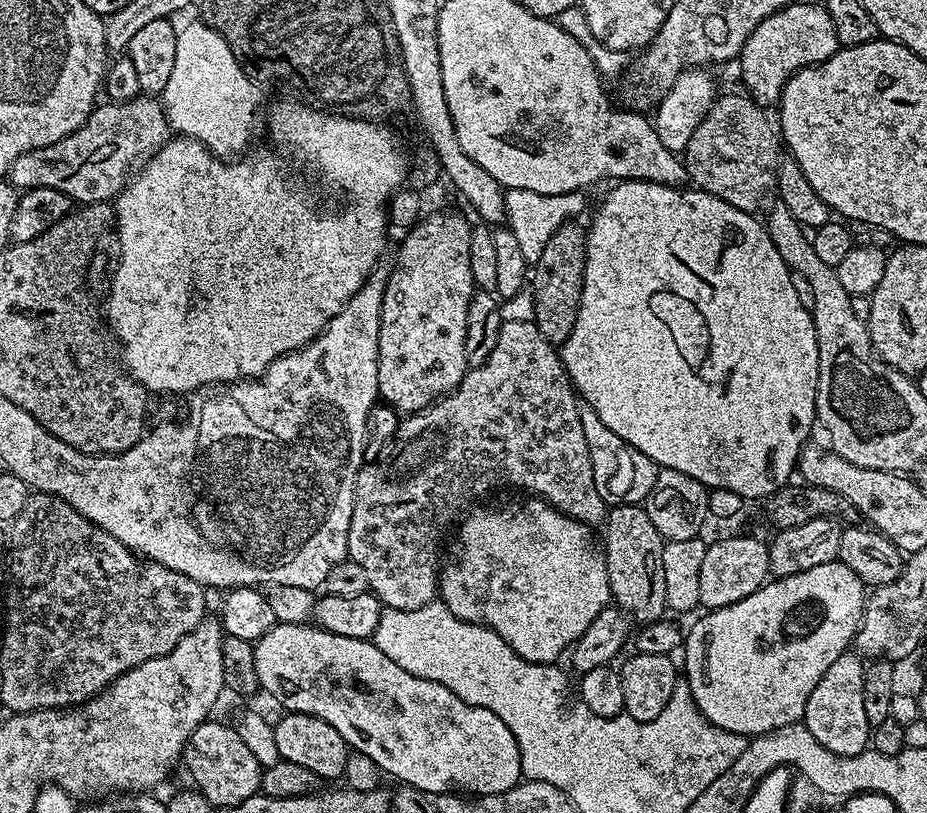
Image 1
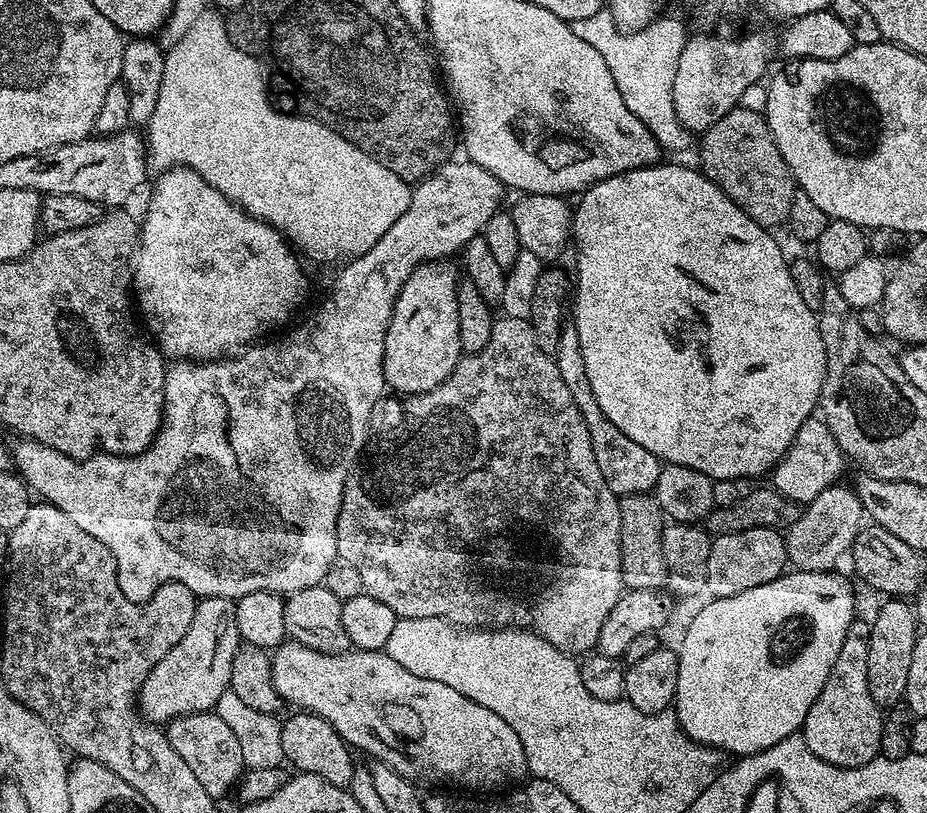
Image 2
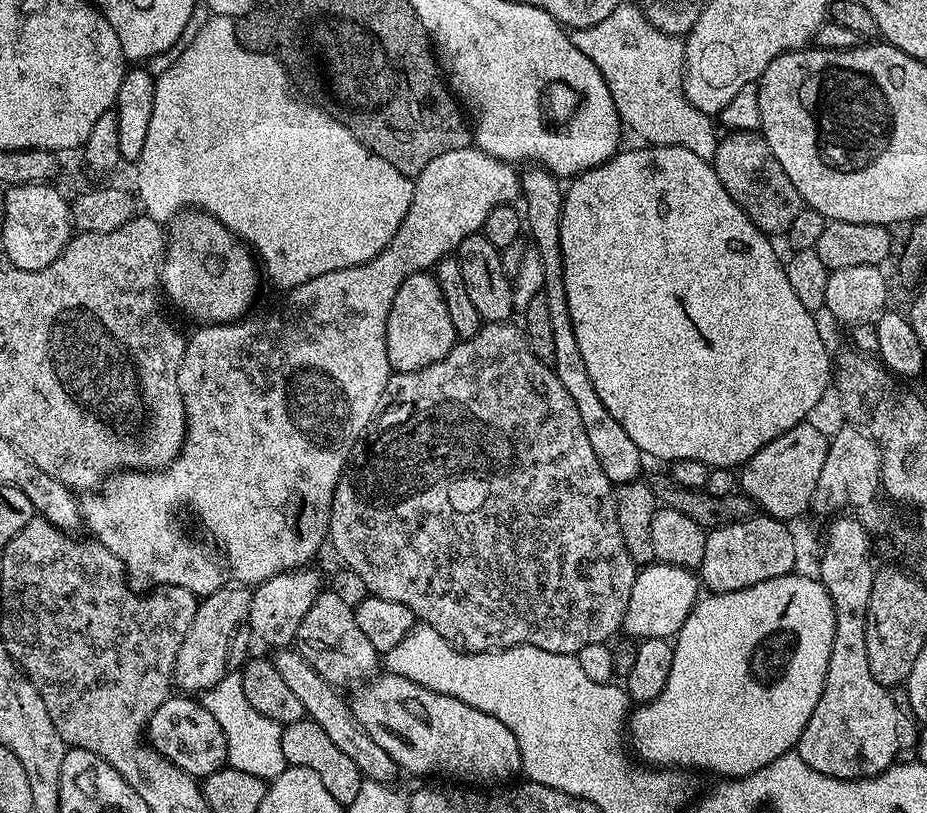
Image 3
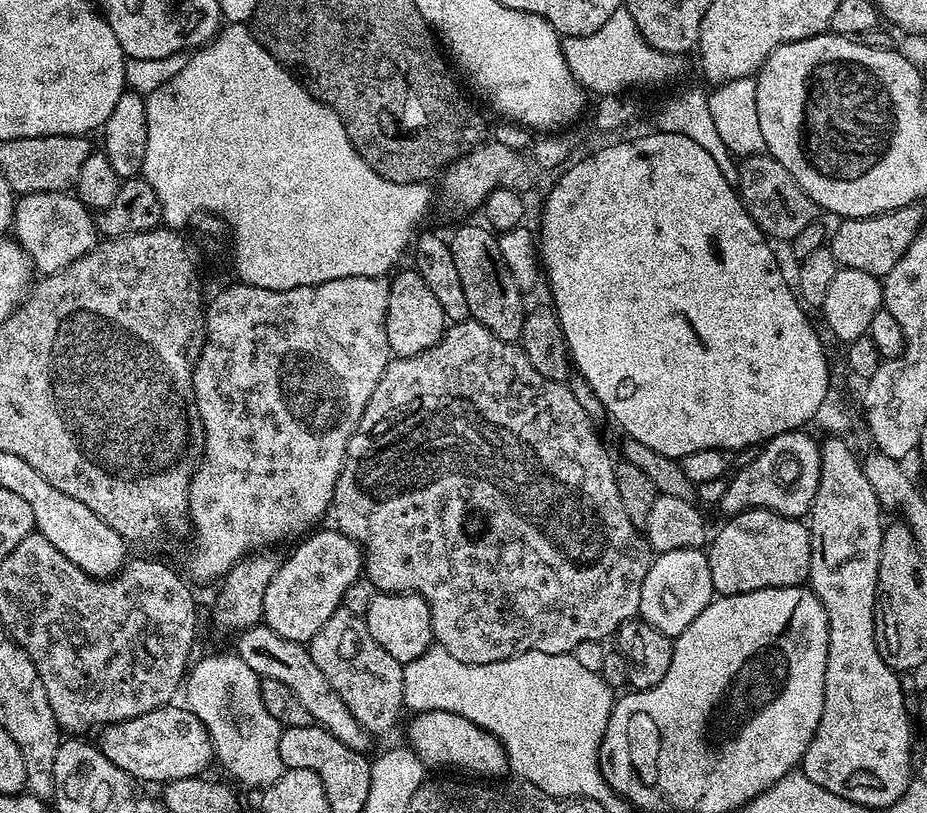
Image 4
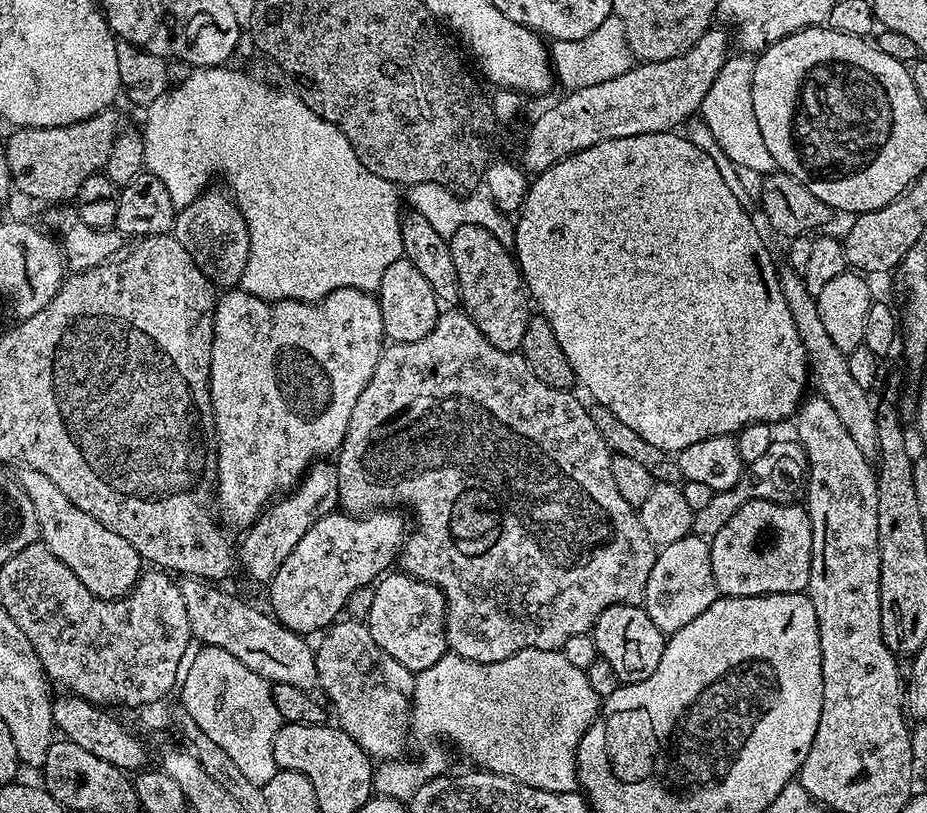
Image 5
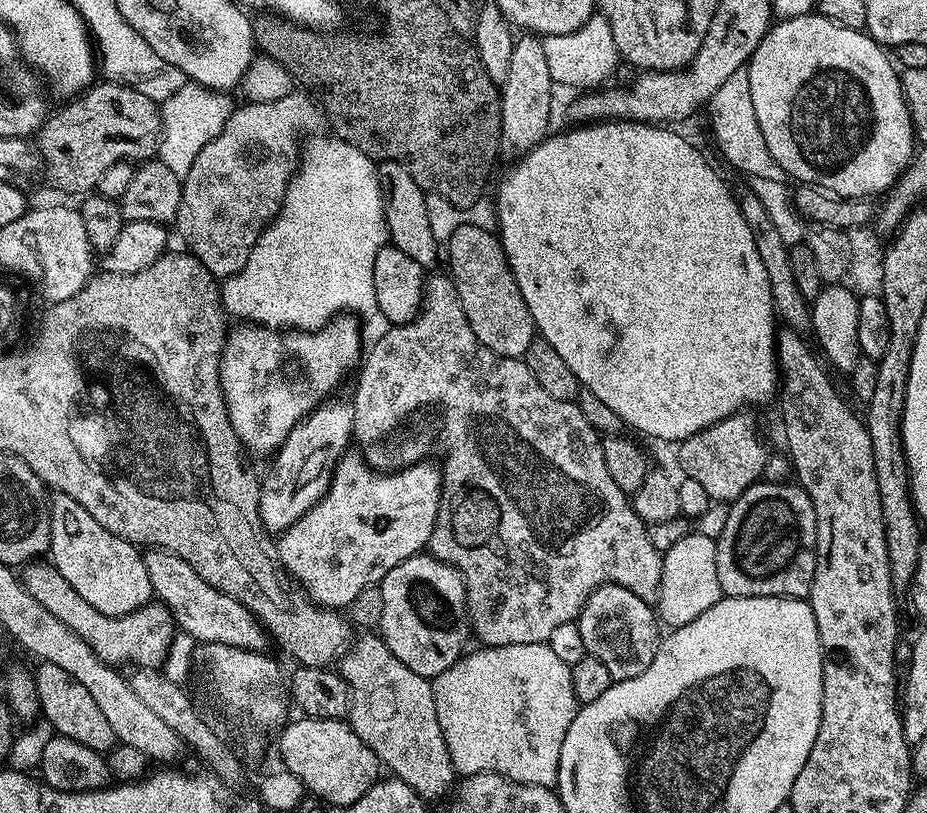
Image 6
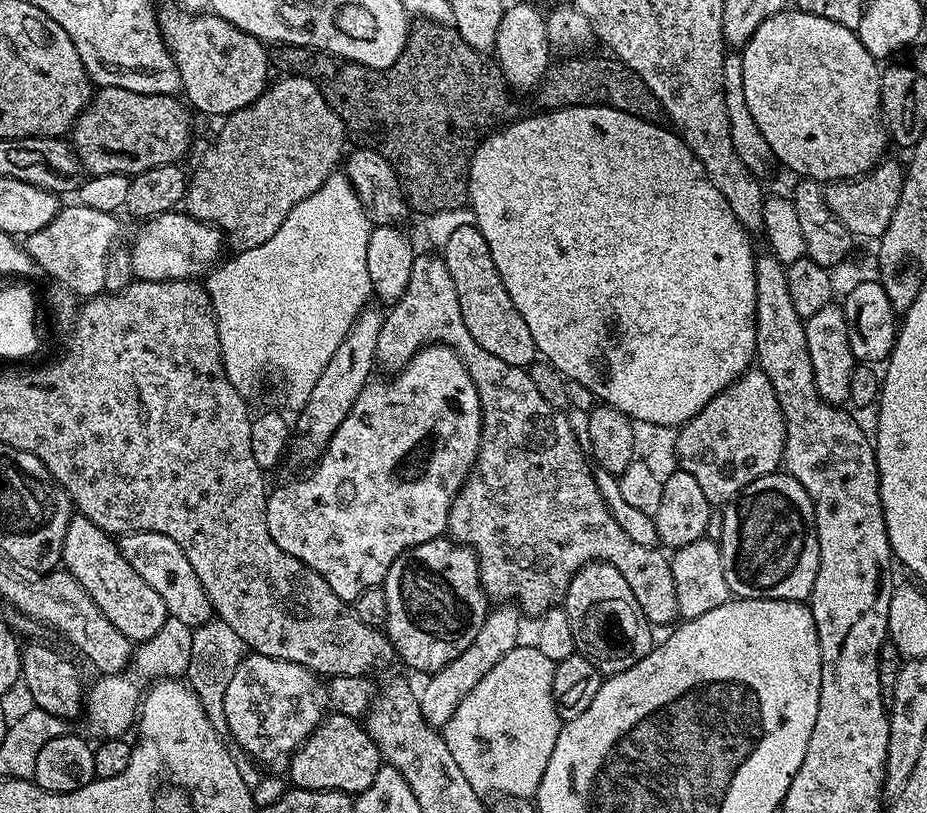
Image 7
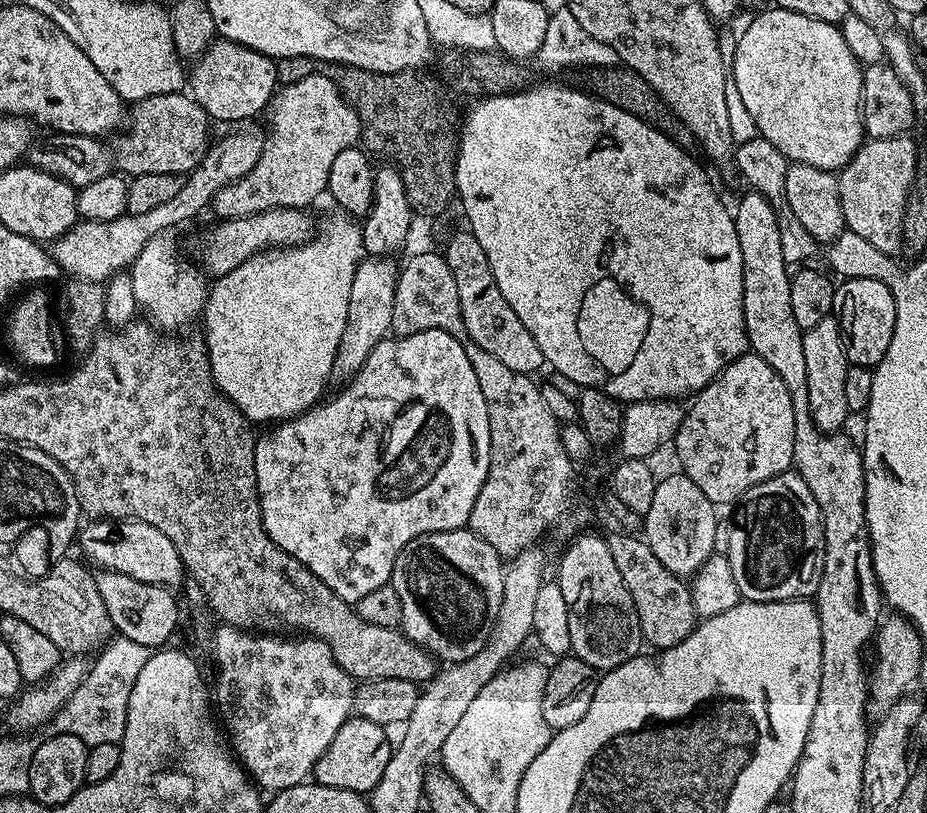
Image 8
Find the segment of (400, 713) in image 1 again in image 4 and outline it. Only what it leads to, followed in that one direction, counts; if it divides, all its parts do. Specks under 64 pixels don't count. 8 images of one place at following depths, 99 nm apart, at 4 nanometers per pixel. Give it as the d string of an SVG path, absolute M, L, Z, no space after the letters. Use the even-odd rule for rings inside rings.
M430 710L418 712L408 724L407 747L411 748L425 765L437 764L440 768L457 768L469 772L472 778L500 778L509 771L508 759L497 736L491 736L474 722L453 712Z

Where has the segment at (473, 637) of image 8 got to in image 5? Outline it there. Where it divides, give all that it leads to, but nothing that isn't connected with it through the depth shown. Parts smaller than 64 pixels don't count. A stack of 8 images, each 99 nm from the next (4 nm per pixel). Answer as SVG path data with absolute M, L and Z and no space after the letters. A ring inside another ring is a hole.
M407 574L383 577L374 587L374 602L366 621L370 638L413 674L426 670L449 651L446 634L448 603L442 590L425 580L416 580ZM381 583L381 584L380 584Z

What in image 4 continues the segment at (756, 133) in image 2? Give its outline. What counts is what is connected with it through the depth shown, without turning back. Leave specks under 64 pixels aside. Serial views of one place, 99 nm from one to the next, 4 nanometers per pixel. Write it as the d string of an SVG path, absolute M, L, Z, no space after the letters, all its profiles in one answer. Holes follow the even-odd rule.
M759 154L743 157L736 170L734 187L740 193L740 200L744 203L744 208L750 214L752 221L760 227L765 236L773 241L791 242L798 234L802 234L802 230L806 230L806 226L817 223L816 203L806 195L802 186L798 186L798 182L794 182L790 170L786 170L786 166L782 166L782 162L778 162L773 156Z

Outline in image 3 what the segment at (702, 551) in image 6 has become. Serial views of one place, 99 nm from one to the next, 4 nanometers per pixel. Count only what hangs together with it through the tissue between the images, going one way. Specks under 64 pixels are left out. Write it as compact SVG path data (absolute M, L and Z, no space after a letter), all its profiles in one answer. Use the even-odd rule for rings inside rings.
M659 562L641 567L636 574L634 590L630 590L630 602L626 606L623 631L629 637L649 640L675 637L701 596L701 581L691 568L679 568L673 564Z

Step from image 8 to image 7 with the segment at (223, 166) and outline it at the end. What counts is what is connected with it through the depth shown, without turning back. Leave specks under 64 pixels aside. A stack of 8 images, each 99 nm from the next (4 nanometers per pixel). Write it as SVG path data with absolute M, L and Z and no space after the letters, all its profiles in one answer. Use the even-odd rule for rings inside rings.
M72 202L72 205L61 207L49 224L42 226L36 232L31 232L23 241L22 246L30 254L30 258L35 262L37 269L48 276L58 284L65 286L75 292L77 297L91 298L99 296L105 291L104 279L106 278L106 264L108 256L114 249L115 241L120 236L119 215L103 212L102 210L90 210L90 206L82 206L78 202Z

